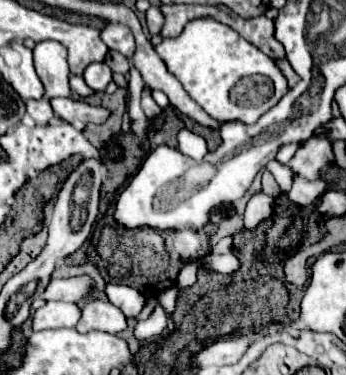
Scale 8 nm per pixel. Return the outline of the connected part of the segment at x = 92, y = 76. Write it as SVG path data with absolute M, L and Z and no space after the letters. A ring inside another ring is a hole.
M93 63L85 71L85 81L95 91L105 91L105 87L111 83L111 69L105 63Z

